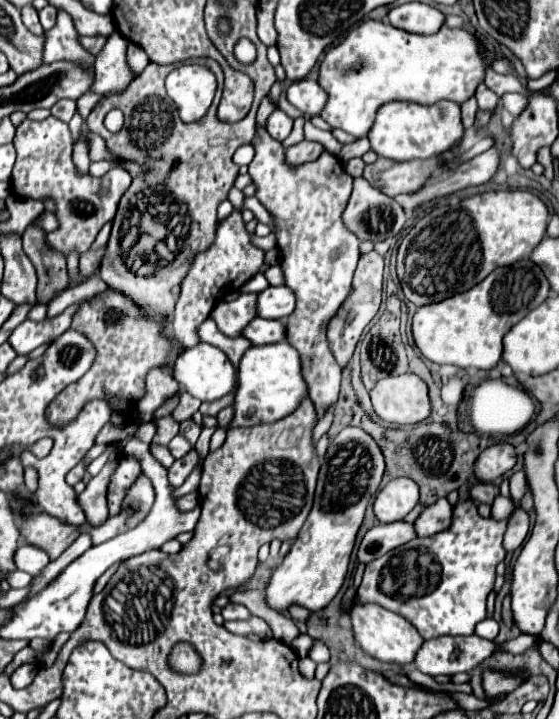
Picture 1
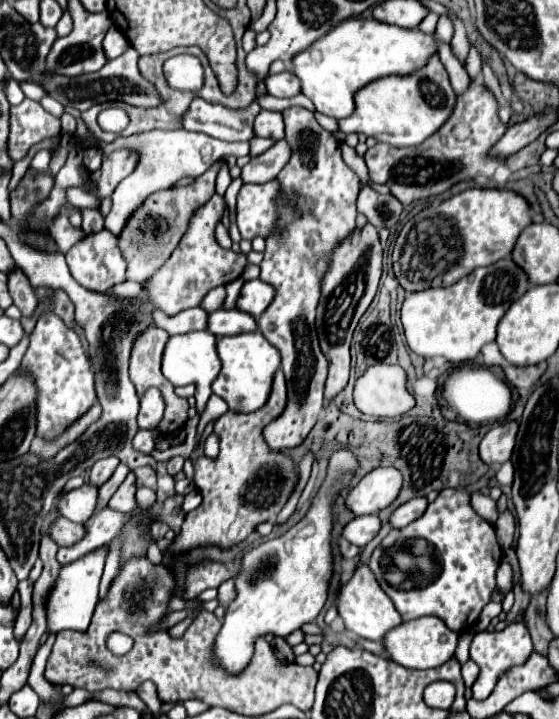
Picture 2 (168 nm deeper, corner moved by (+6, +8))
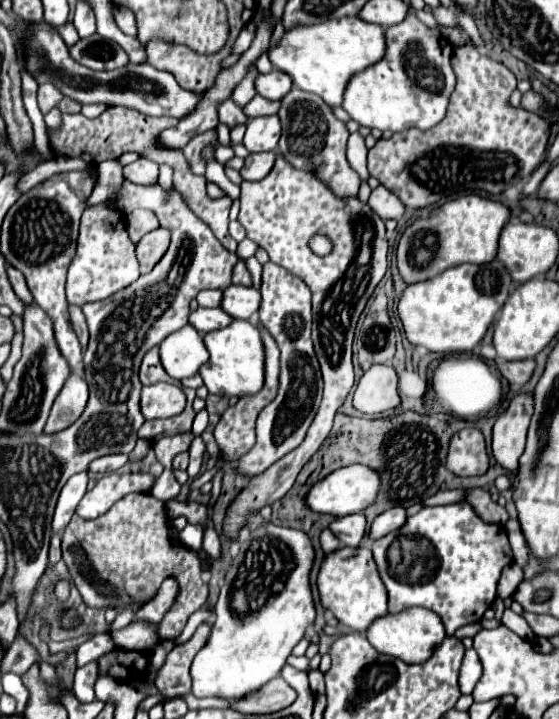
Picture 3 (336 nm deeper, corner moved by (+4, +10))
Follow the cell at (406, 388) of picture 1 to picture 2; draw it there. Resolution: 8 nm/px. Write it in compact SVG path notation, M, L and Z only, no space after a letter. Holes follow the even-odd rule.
M376 363L376 365L368 367L362 377L356 379L354 403L366 415L400 417L400 415L408 413L410 409L414 409L414 405L416 405L414 395L406 389L406 381L408 381L408 375L406 375L406 371L400 365Z

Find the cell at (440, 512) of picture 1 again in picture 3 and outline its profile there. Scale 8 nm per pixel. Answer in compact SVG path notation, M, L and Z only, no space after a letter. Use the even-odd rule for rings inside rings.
M394 507L394 509L388 509L384 511L382 515L378 515L372 525L370 525L370 531L368 531L368 539L376 541L384 535L388 535L390 531L402 527L406 523L406 511L402 507Z

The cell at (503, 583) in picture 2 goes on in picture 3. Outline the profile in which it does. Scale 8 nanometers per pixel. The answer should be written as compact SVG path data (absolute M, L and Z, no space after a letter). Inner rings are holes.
M512 563L512 565L504 567L502 577L500 577L500 581L498 581L498 597L500 597L500 599L512 597L520 581L522 581L522 569L520 569L520 565Z

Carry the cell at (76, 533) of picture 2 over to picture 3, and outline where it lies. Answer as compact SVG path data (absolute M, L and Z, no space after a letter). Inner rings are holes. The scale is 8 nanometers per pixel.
M130 493L114 503L108 513L92 521L74 515L64 529L62 559L82 599L94 609L114 607L116 611L122 611L134 601L144 605L156 595L166 577L174 577L180 591L158 625L158 641L176 639L188 617L208 599L208 585L202 579L198 551L172 541L166 505L150 493Z

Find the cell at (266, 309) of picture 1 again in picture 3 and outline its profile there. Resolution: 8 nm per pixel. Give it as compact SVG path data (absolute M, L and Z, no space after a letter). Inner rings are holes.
M228 285L222 291L220 309L226 311L232 319L250 319L260 305L260 293L254 287Z

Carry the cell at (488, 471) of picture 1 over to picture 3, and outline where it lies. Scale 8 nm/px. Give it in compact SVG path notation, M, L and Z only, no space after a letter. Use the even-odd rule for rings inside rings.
M532 393L516 395L492 429L492 455L510 473L518 473L518 459L526 445L526 431L534 413Z

